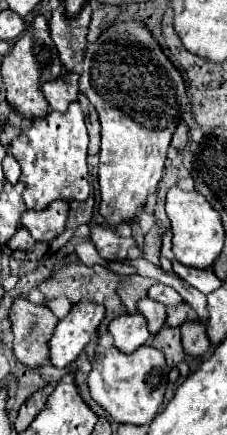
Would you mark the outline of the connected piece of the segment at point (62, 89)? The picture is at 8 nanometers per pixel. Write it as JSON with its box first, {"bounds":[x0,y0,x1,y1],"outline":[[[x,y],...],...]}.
{"bounds":[43,73,79,111],"outline":[[[63,73],[57,81],[45,83],[43,85],[43,93],[45,99],[49,101],[49,107],[53,111],[65,111],[73,101],[77,101],[77,93],[79,93],[79,75],[77,73]]]}

